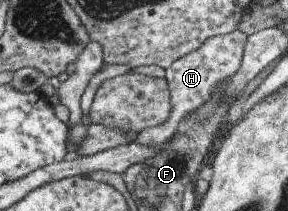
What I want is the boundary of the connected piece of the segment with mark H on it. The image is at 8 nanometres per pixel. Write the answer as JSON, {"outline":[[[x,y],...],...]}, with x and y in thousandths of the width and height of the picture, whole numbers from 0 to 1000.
{"outline":[[[816,137],[778,166],[747,166],[722,180],[705,209],[656,256],[625,265],[594,313],[573,327],[573,370],[587,398],[590,502],[587,559],[566,597],[503,611],[486,626],[469,678],[490,692],[559,692],[573,668],[615,626],[628,569],[656,540],[670,540],[691,502],[705,502],[733,445],[830,332],[851,246],[861,171]]]}

